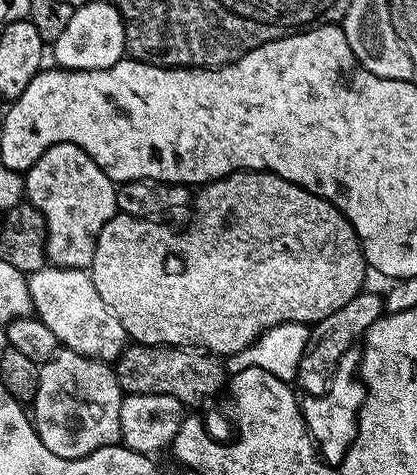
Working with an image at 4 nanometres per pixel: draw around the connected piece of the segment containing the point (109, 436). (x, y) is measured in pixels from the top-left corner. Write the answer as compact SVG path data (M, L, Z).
M59 350L40 367L40 389L32 404L32 422L40 441L56 457L79 459L96 449L123 442L120 405L124 392L109 362L89 359L75 351Z

